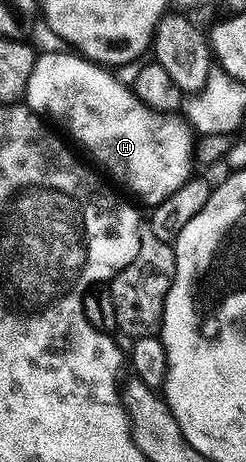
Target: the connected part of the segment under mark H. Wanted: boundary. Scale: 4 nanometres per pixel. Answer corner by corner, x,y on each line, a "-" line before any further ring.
42,51
38,55
31,78
27,78
23,97
25,107
42,118
48,118
54,125
62,124
118,180
118,185
126,184
143,203
155,206
171,198
171,194
175,194
175,190
194,175
195,136
190,125
180,115
149,108
138,99
128,83
120,84
109,73
112,71
108,67
69,52

